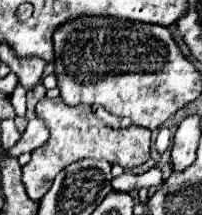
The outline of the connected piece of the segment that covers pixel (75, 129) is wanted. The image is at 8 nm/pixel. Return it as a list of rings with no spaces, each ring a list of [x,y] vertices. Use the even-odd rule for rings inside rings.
[[[44,97],[36,105],[36,117],[42,119],[50,129],[50,139],[44,143],[44,147],[34,149],[32,159],[22,167],[22,181],[32,199],[42,199],[42,195],[46,195],[46,191],[50,189],[54,177],[74,161],[94,157],[94,159],[106,159],[112,165],[118,163],[124,169],[132,169],[150,159],[150,135],[152,135],[150,129],[136,125],[128,129],[106,127],[90,113],[88,105],[70,107],[60,97],[56,99]]]

